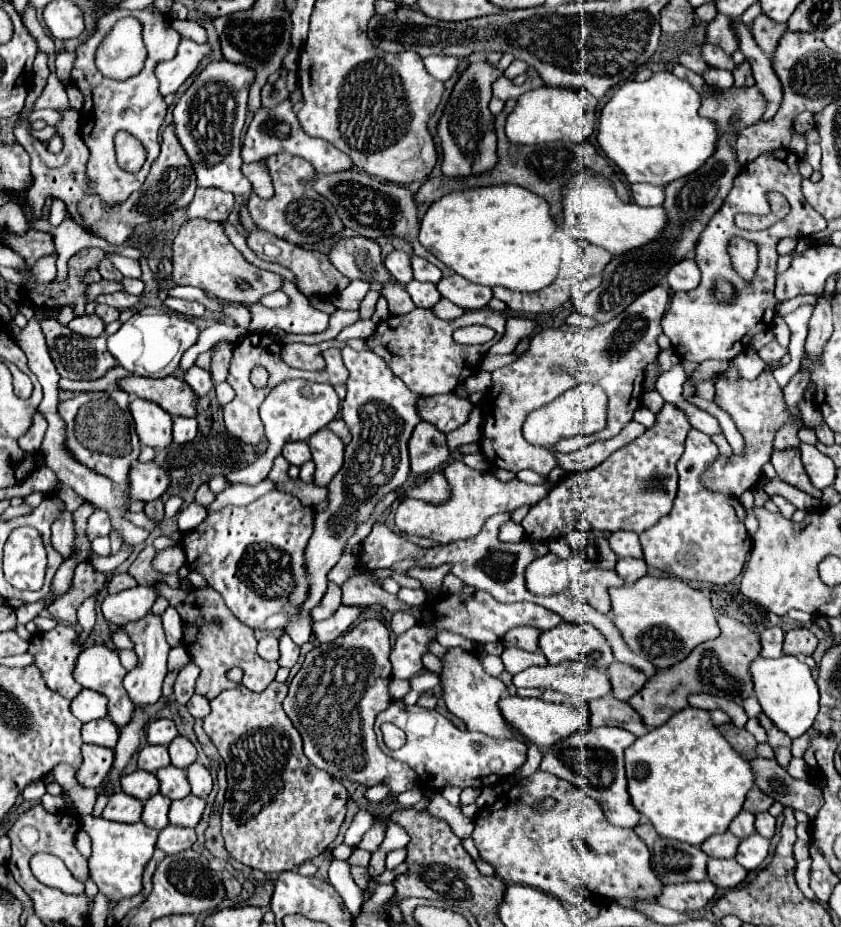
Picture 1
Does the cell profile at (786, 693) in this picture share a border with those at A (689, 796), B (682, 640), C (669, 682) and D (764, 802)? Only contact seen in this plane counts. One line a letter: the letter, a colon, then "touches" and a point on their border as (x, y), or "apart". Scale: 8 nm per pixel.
A: apart
B: apart
C: touches (751, 674)
D: apart

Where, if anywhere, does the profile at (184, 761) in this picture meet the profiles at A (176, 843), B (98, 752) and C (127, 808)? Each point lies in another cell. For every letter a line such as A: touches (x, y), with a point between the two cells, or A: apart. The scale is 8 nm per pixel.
A: apart
B: apart
C: apart

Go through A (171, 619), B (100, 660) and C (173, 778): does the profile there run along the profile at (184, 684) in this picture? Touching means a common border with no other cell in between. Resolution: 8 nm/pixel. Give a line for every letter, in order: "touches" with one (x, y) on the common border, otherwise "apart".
A: apart
B: apart
C: apart

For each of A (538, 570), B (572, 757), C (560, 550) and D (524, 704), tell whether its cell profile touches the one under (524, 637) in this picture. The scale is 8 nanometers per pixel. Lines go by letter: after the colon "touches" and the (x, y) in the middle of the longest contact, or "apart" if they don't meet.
A: apart
B: apart
C: apart
D: apart

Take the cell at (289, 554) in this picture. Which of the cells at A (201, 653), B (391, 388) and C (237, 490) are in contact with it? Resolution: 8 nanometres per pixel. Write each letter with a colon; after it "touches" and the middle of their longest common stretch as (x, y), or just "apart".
A: touches (229, 609)
B: touches (306, 565)
C: touches (242, 505)

